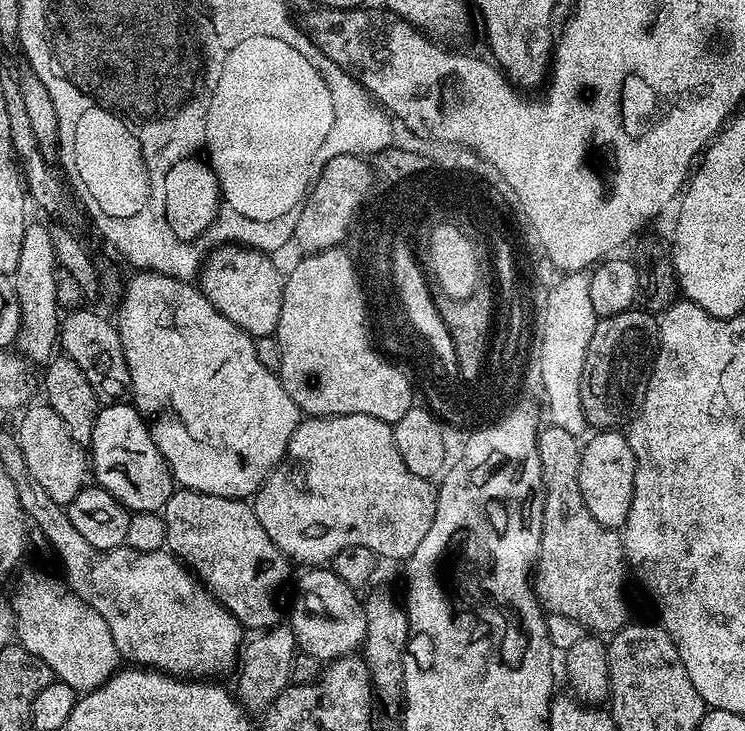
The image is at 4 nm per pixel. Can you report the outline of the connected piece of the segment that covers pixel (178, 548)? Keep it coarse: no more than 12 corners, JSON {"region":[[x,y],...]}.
{"region":[[173,491],[166,548],[245,629],[290,561],[247,499]]}

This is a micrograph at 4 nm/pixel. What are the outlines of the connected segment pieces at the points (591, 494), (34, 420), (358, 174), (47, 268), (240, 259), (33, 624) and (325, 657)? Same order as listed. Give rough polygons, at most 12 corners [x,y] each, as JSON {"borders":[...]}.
{"borders":[[[600,430],[580,453],[582,502],[620,530],[634,498],[634,450]],[[47,402],[14,428],[30,474],[68,505],[90,476],[85,449]],[[363,156],[330,158],[299,209],[294,244],[340,239],[369,185]],[[25,225],[12,281],[16,348],[50,360],[59,339],[59,270],[49,225]],[[221,244],[198,287],[234,326],[273,335],[285,277],[269,253]],[[28,572],[14,636],[78,694],[122,657],[94,606]],[[328,566],[296,588],[290,627],[321,662],[365,643],[365,601]]]}

